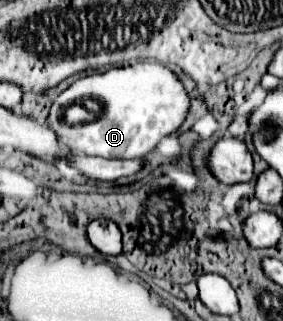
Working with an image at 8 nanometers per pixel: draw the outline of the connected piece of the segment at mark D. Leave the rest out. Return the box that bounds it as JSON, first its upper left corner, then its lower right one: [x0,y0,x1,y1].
[47,62,189,160]

